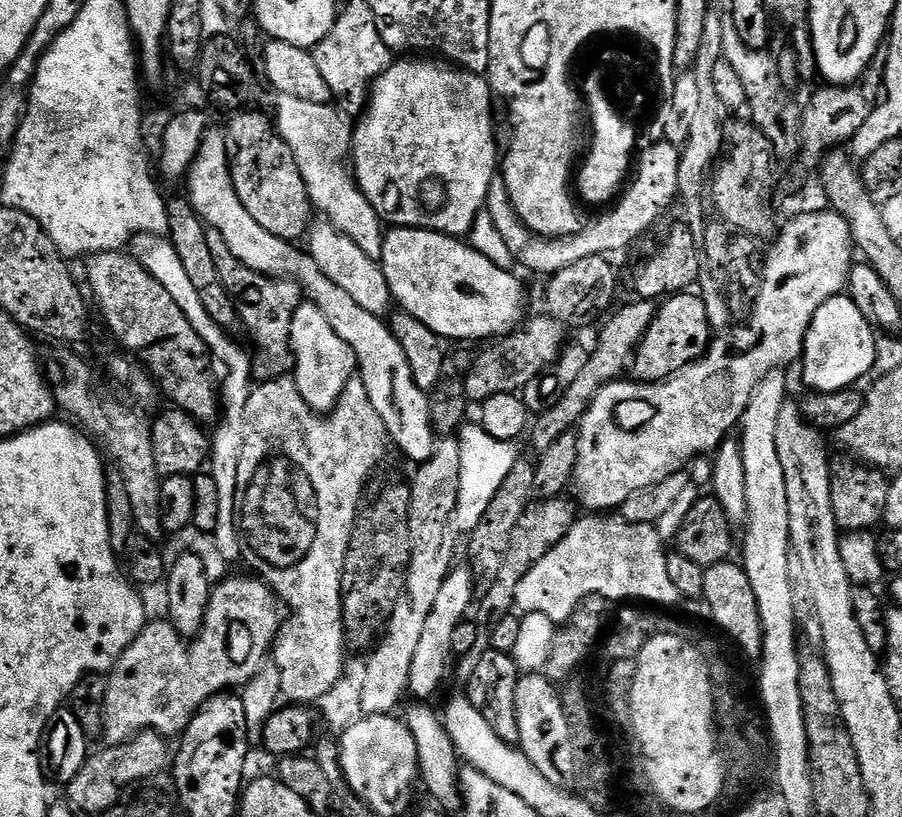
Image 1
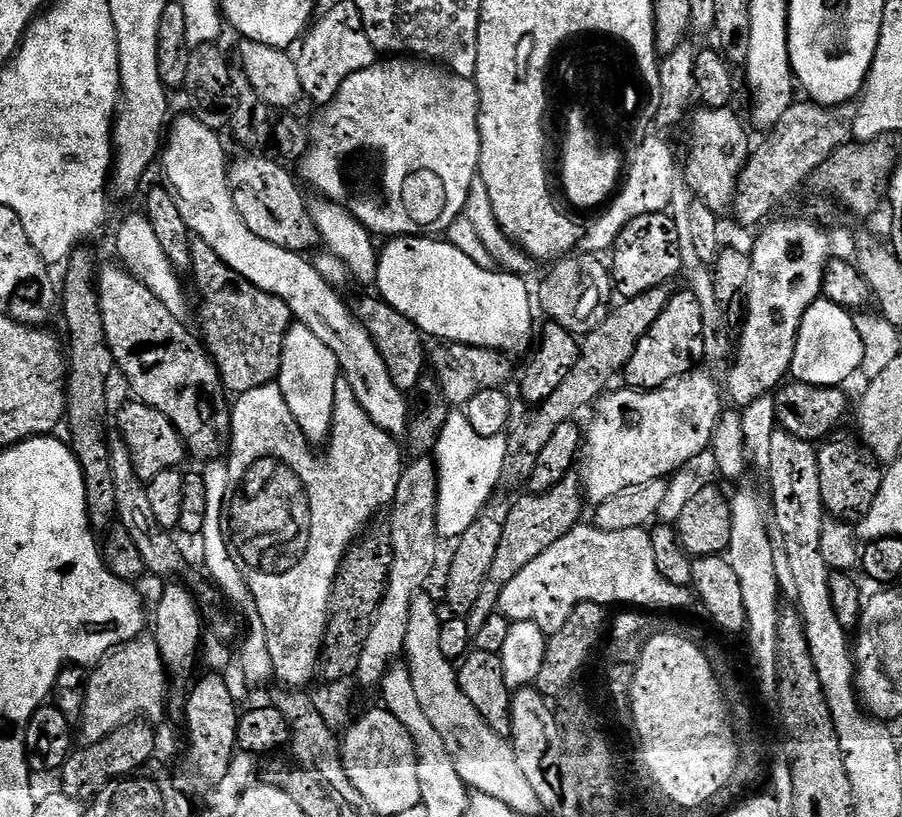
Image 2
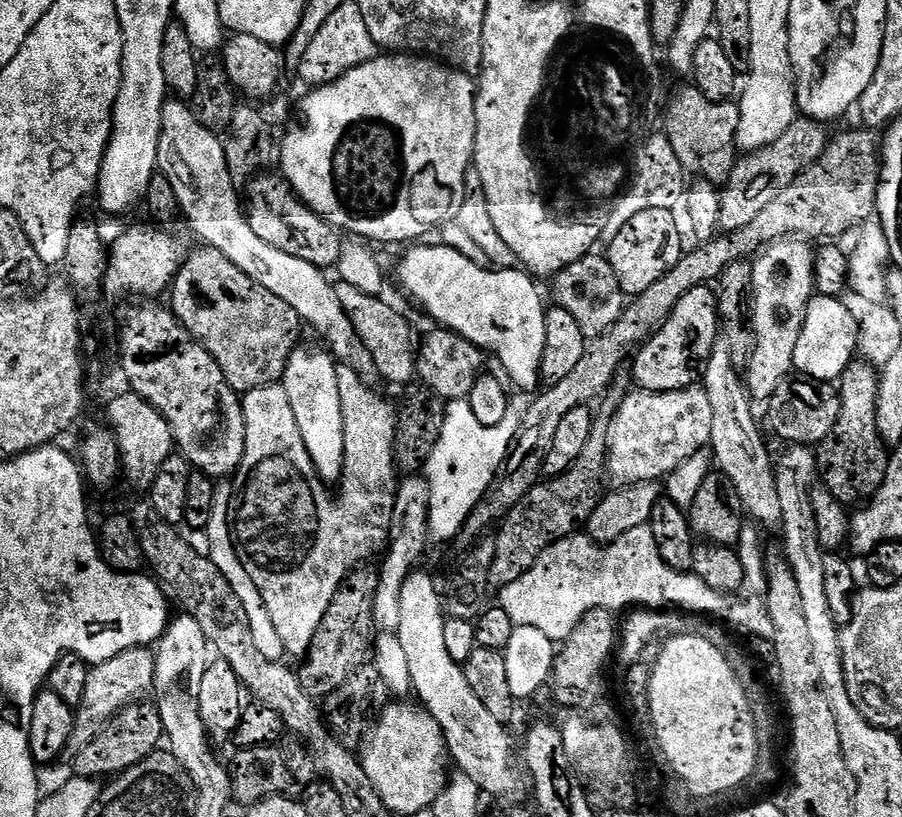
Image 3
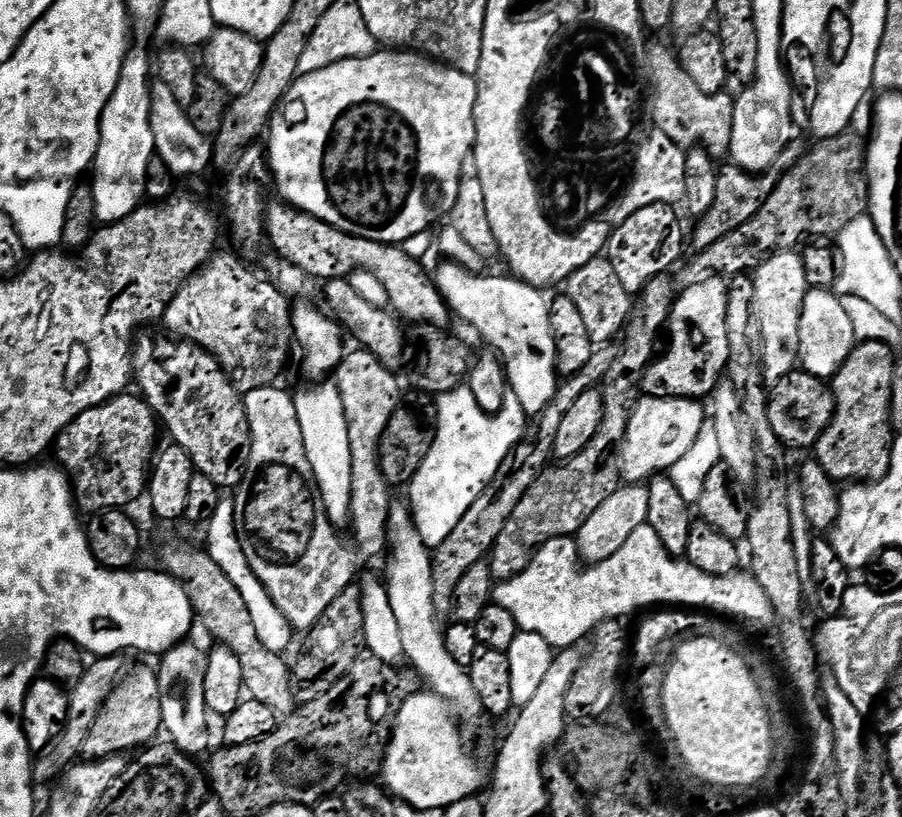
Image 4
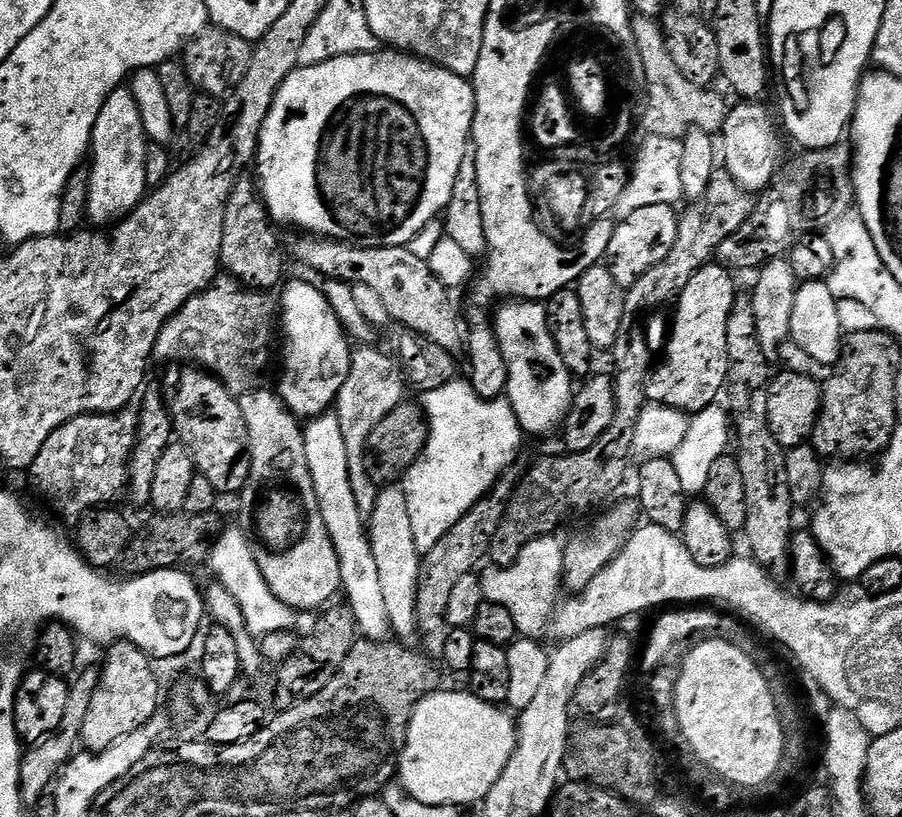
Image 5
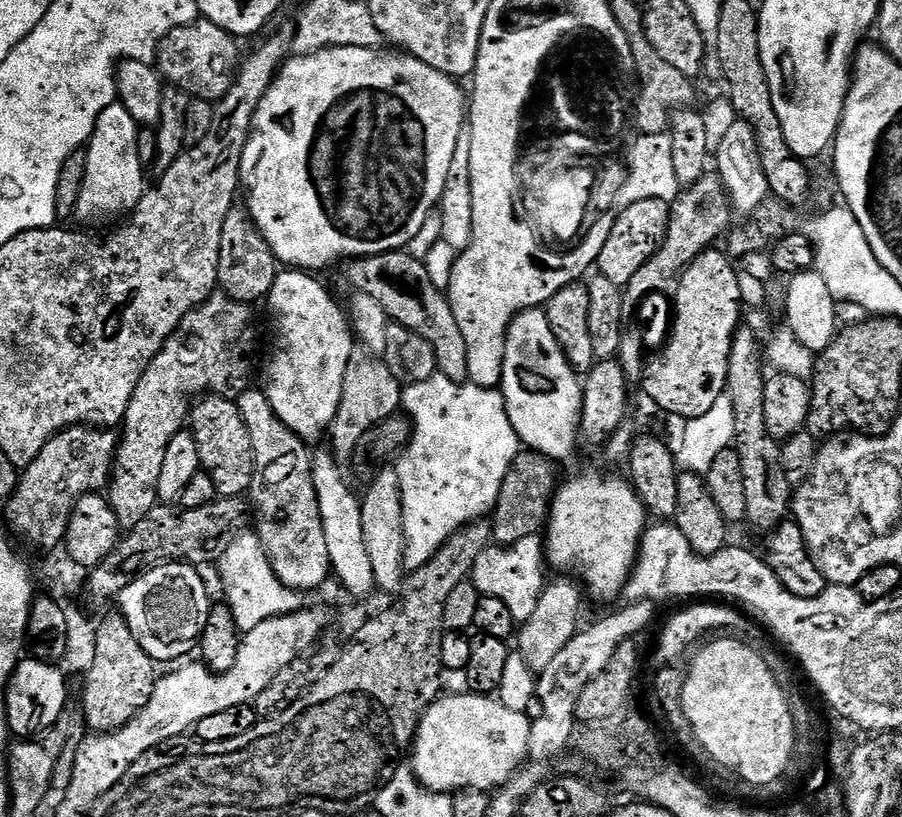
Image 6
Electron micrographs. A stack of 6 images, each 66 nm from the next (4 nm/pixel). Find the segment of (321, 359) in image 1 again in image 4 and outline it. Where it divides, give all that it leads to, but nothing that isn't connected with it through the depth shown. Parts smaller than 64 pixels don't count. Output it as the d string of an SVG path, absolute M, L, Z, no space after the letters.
M335 383L316 384L305 392L296 392L298 426L302 426L302 442L306 446L306 458L310 458L310 470L314 470L314 482L322 498L322 506L337 526L351 521L351 482L354 480L350 430L343 412L342 394Z

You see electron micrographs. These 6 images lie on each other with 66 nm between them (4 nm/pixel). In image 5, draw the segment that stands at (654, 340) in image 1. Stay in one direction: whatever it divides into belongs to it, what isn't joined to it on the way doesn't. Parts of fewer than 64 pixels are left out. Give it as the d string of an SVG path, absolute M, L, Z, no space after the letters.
M719 262L704 265L690 278L686 290L678 298L676 308L676 325L672 328L672 337L668 340L668 353L664 361L657 363L648 373L646 390L649 401L667 408L677 408L685 414L703 411L721 399L728 383L728 355L726 354L726 326L736 305L738 289L732 281L733 273Z

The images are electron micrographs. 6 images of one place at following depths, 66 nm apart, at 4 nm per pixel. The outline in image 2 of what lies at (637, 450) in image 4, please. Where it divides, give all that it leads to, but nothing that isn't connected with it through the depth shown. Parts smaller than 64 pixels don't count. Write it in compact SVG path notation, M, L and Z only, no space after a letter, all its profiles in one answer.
M700 371L681 376L679 380L662 388L637 390L624 386L621 387L621 392L609 391L599 401L595 409L596 417L593 418L592 425L586 428L588 473L582 476L587 499L593 505L606 502L606 498L614 498L614 494L626 490L626 486L638 486L642 482L654 482L671 477L680 469L687 469L695 456L702 455L704 451L707 453L713 447L722 406L716 397L716 388L712 385L711 378Z

